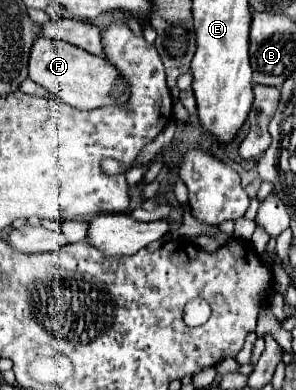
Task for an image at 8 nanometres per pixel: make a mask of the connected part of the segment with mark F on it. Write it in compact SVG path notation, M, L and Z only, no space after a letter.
M37 37L33 41L29 57L29 79L33 79L37 85L57 95L71 107L105 103L105 101L125 105L129 99L127 81L121 75L117 75L117 69L105 57L91 55L85 49L79 49L77 45L71 45L61 39Z

